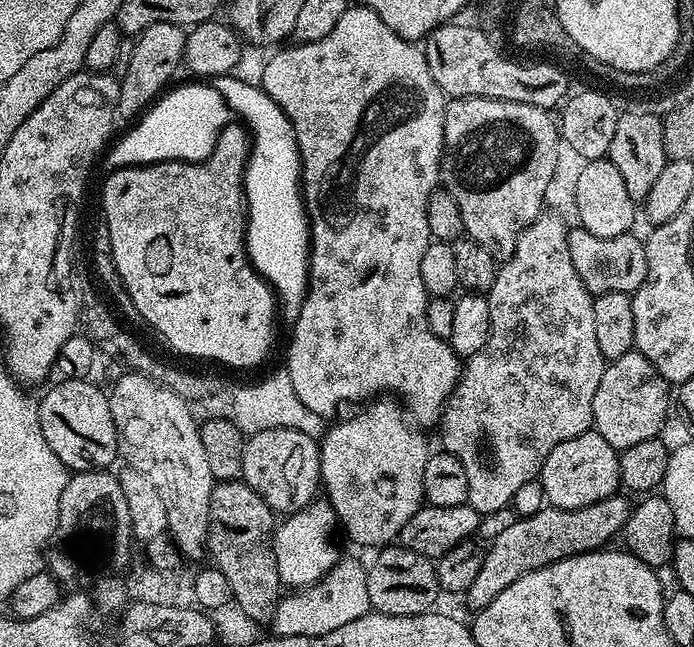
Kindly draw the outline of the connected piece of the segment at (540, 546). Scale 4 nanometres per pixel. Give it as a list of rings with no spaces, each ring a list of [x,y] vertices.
[[[617,494],[602,502],[594,502],[578,510],[566,510],[551,506],[541,507],[540,511],[529,516],[516,518],[492,540],[492,545],[483,553],[484,562],[474,582],[470,582],[466,599],[472,610],[490,606],[510,582],[518,582],[522,574],[550,566],[568,556],[577,556],[583,552],[599,552],[612,539],[624,531],[624,523],[630,513],[629,497]]]

